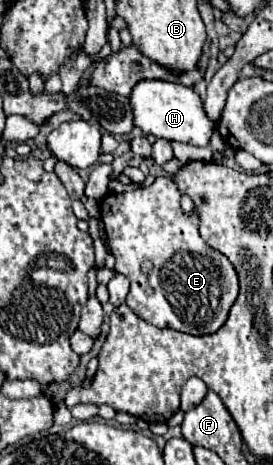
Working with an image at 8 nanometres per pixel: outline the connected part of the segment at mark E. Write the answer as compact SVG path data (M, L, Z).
M170 176L156 178L148 188L128 190L124 194L110 194L100 200L102 222L106 230L106 242L116 258L116 272L122 272L130 280L130 292L126 304L146 322L172 328L192 336L206 336L218 332L230 314L232 304L238 298L238 274L230 260L212 250L198 234L198 216L186 216L180 210L180 192Z

